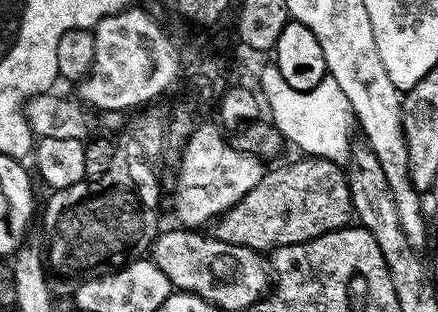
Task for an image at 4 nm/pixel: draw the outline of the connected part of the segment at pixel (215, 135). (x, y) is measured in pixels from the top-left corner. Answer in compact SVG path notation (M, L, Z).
M199 124L187 139L182 161L176 170L174 213L182 227L206 227L240 203L263 175L263 162L250 154L233 150L224 133L214 125Z

